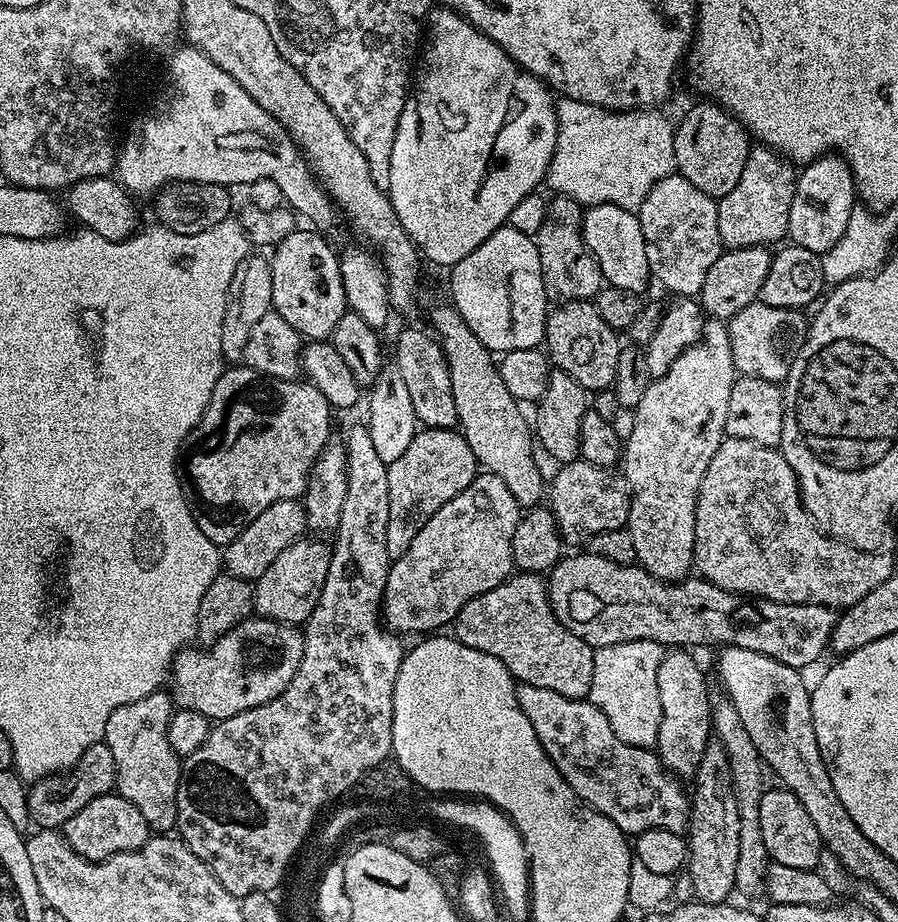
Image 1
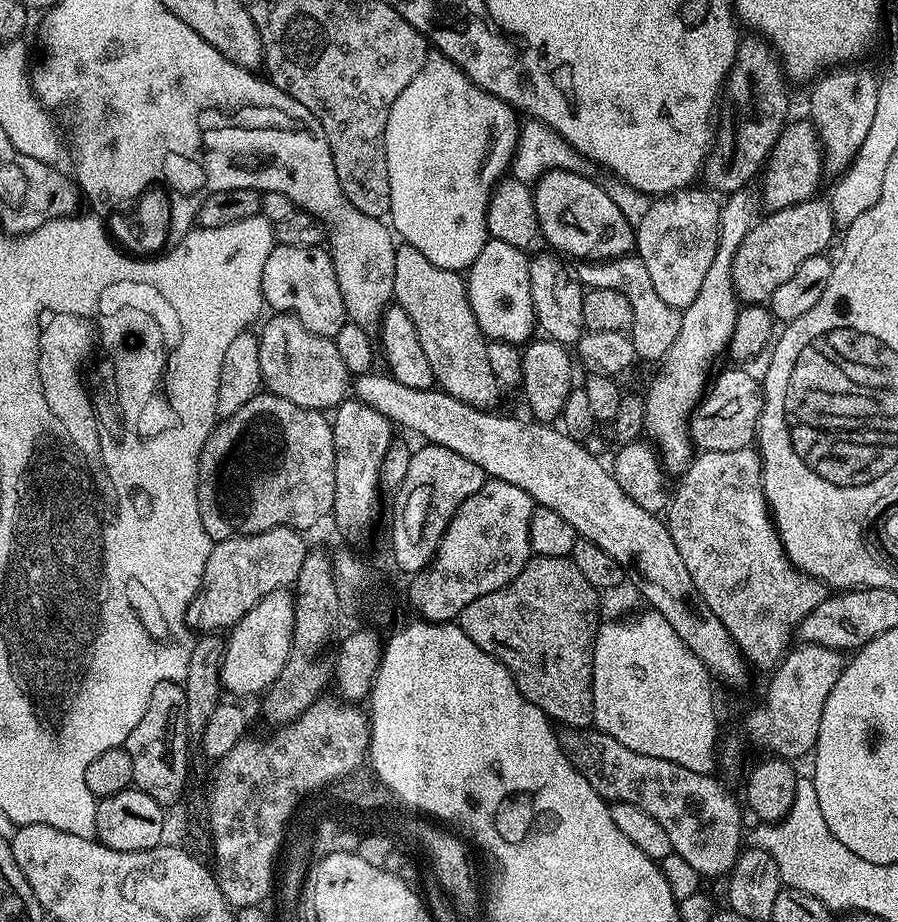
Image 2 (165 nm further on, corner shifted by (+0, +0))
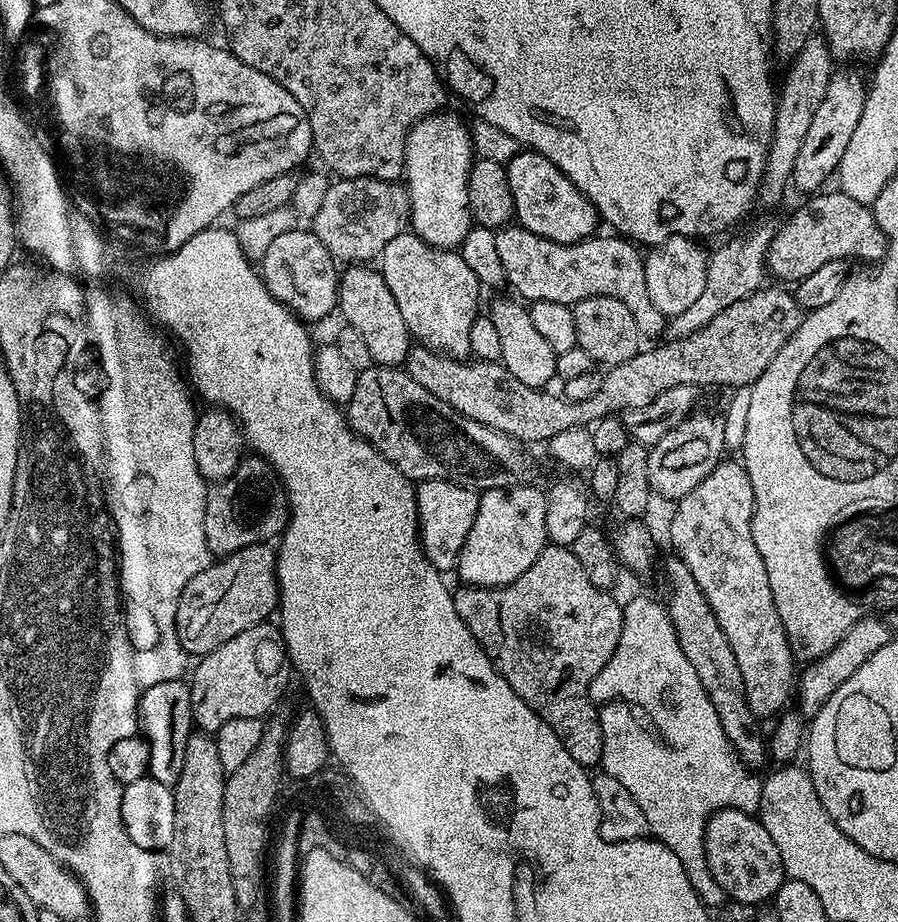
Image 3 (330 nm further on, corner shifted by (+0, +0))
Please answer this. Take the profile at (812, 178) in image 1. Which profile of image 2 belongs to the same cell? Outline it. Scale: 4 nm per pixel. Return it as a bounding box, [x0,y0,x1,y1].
[808,62,880,178]

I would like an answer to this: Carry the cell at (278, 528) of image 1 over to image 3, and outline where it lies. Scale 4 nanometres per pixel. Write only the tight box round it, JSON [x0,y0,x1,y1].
[176,544,279,658]

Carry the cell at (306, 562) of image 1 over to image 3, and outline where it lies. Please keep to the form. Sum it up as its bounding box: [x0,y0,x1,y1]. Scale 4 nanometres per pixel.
[190,622,294,734]

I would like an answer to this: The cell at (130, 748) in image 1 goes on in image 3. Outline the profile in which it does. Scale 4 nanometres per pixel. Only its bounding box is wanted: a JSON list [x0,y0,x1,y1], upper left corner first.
[138,679,194,786]

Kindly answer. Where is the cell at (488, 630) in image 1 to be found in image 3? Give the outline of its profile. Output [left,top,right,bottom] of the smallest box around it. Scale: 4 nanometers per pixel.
[452,543,624,770]

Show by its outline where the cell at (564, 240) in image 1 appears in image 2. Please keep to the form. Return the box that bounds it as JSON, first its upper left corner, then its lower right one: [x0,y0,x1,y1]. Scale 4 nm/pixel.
[529,250,586,346]

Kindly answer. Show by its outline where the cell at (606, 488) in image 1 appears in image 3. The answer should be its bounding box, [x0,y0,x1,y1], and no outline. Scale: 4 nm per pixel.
[648,411,726,502]

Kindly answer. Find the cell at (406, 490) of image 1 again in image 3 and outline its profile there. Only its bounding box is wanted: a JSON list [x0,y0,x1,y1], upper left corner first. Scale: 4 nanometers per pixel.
[414,478,480,574]

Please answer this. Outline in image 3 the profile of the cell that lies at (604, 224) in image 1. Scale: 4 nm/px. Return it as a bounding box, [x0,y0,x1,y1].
[506,150,597,244]

